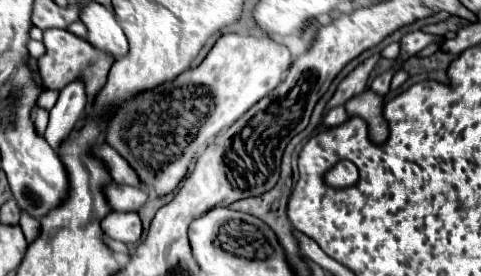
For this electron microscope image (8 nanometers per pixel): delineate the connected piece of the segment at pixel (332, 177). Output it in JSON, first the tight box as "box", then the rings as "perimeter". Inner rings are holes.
{"box":[323,161,359,189],"perimeter":[[[339,161],[333,169],[329,169],[329,171],[323,175],[323,181],[325,181],[327,187],[345,189],[345,187],[355,185],[357,177],[359,177],[357,167],[355,167],[351,161]]]}

